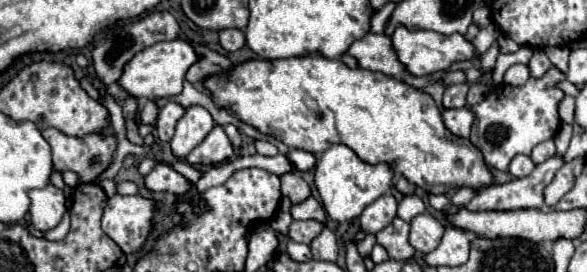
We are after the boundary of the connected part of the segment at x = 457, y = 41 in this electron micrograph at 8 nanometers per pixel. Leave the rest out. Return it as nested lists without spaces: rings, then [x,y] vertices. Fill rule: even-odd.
[[[398,26],[392,34],[392,44],[398,54],[398,60],[406,66],[406,70],[414,76],[428,76],[438,70],[450,68],[454,62],[464,62],[464,60],[476,60],[474,44],[464,38],[464,34],[436,34],[432,30],[406,30],[404,26]]]

